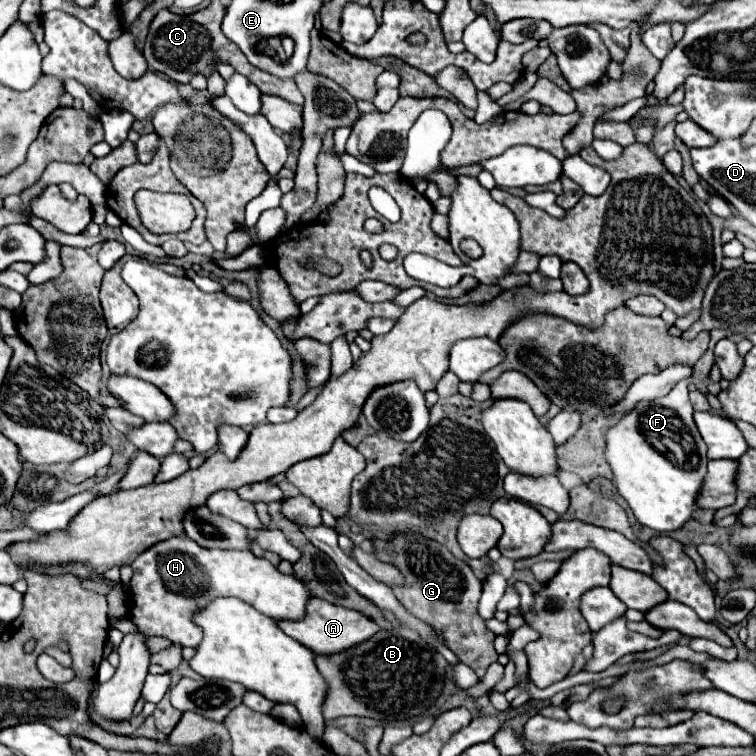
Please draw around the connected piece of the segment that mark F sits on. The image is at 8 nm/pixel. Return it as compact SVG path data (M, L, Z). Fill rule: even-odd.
M684 379L672 389L666 397L654 401L638 401L632 411L622 415L622 419L608 429L606 433L606 447L604 459L612 469L612 483L618 493L628 501L634 517L638 523L668 533L680 529L696 509L696 495L702 487L706 475L706 443L702 441L696 423L692 419L692 405L688 401L688 385L694 383L692 379Z

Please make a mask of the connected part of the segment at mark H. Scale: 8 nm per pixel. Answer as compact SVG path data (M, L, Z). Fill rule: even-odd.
M180 535L172 537L166 541L160 541L140 553L136 557L134 565L134 575L130 581L130 621L138 627L140 633L146 637L166 637L170 643L182 645L182 647L196 647L202 641L202 631L192 623L190 615L196 609L202 609L216 597L236 597L242 599L244 603L252 605L260 613L280 621L280 619L302 619L306 613L306 603L310 599L308 589L304 587L302 581L298 581L294 575L282 575L270 561L260 559L252 555L250 551L238 551L238 549L204 549L198 543L194 543L190 537Z

